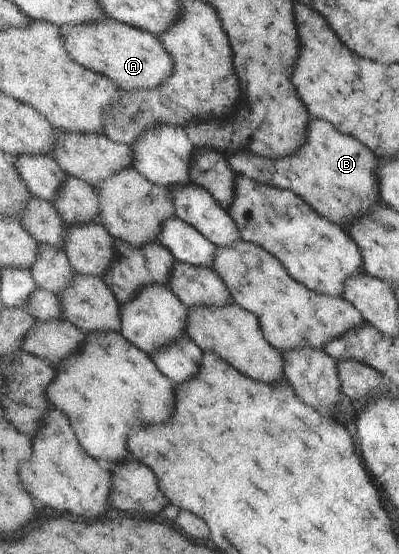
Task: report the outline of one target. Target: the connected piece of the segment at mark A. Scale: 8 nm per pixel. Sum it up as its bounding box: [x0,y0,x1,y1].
[60,17,176,89]

